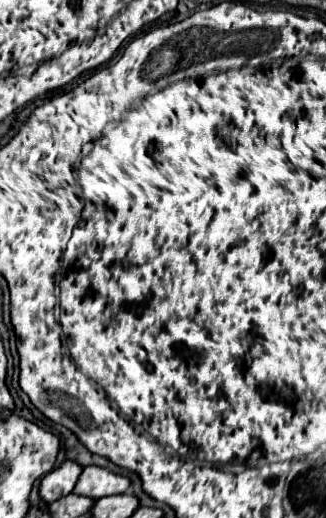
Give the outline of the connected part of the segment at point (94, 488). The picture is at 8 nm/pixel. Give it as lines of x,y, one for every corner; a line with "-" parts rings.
87,466
87,468
83,468
83,474
79,476
79,482
75,484
73,492
79,496
99,500
103,496
127,492
129,484
131,482
125,476
113,474
105,468
99,468
99,466

